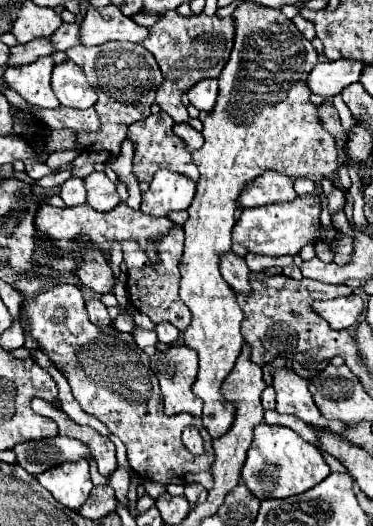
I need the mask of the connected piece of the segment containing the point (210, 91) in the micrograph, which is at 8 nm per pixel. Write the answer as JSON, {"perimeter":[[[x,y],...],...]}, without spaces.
{"perimeter":[[[205,78],[189,88],[187,92],[189,104],[193,104],[199,112],[211,112],[217,100],[217,80]]]}

